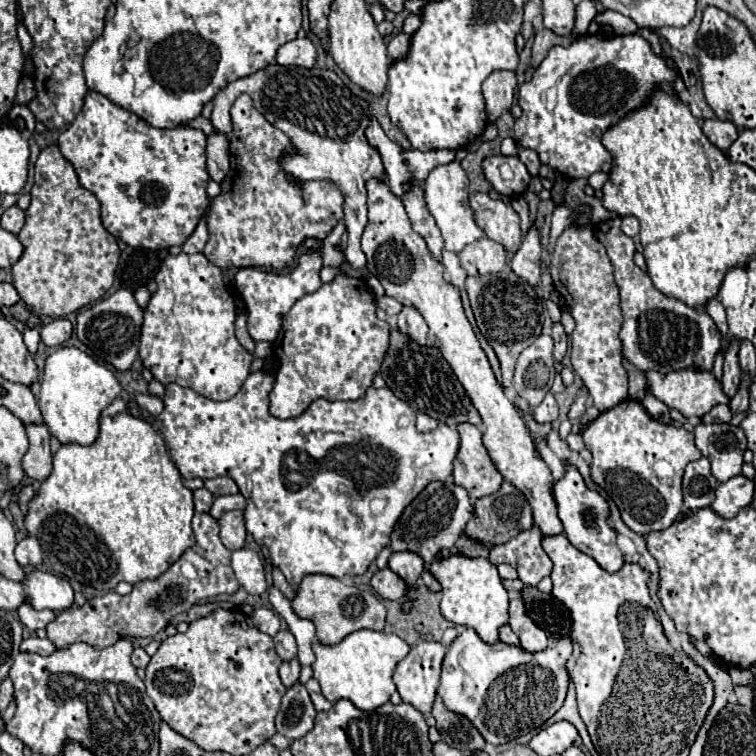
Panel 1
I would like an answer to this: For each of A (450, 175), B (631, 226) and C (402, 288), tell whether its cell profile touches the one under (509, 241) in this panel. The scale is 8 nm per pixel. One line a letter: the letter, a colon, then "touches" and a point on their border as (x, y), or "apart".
A: touches (473, 216)
B: apart
C: apart

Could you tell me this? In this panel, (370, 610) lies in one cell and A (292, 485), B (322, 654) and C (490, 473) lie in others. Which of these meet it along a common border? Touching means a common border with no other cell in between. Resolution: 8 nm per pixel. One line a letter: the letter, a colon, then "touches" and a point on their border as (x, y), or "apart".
A: touches (320, 573)
B: touches (347, 635)
C: apart

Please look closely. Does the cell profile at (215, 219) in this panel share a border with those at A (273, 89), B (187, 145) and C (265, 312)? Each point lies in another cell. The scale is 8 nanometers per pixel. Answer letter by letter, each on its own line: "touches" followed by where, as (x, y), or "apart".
A: touches (268, 121)
B: touches (206, 208)
C: touches (261, 269)

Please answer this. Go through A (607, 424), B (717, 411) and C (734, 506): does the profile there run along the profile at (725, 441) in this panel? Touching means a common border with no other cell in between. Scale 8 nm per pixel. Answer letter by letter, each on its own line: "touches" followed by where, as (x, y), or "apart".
A: touches (696, 445)
B: touches (713, 423)
C: touches (729, 479)

